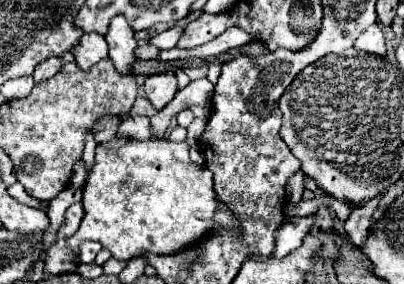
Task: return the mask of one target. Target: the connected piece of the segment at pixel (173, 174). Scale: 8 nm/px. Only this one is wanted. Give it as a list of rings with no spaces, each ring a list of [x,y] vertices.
[[[197,117],[187,128],[186,142],[170,142],[166,138],[150,138],[150,140],[134,140],[118,136],[112,142],[96,146],[94,166],[88,174],[88,180],[82,188],[82,206],[84,218],[78,232],[66,238],[66,244],[72,252],[76,252],[86,240],[100,242],[106,250],[112,252],[118,260],[130,260],[134,256],[142,256],[144,252],[156,254],[172,254],[184,246],[194,244],[206,232],[214,230],[214,226],[238,226],[238,220],[230,216],[224,206],[214,202],[212,174],[206,166],[192,164],[188,156],[188,148],[196,145],[205,130],[207,117]]]

